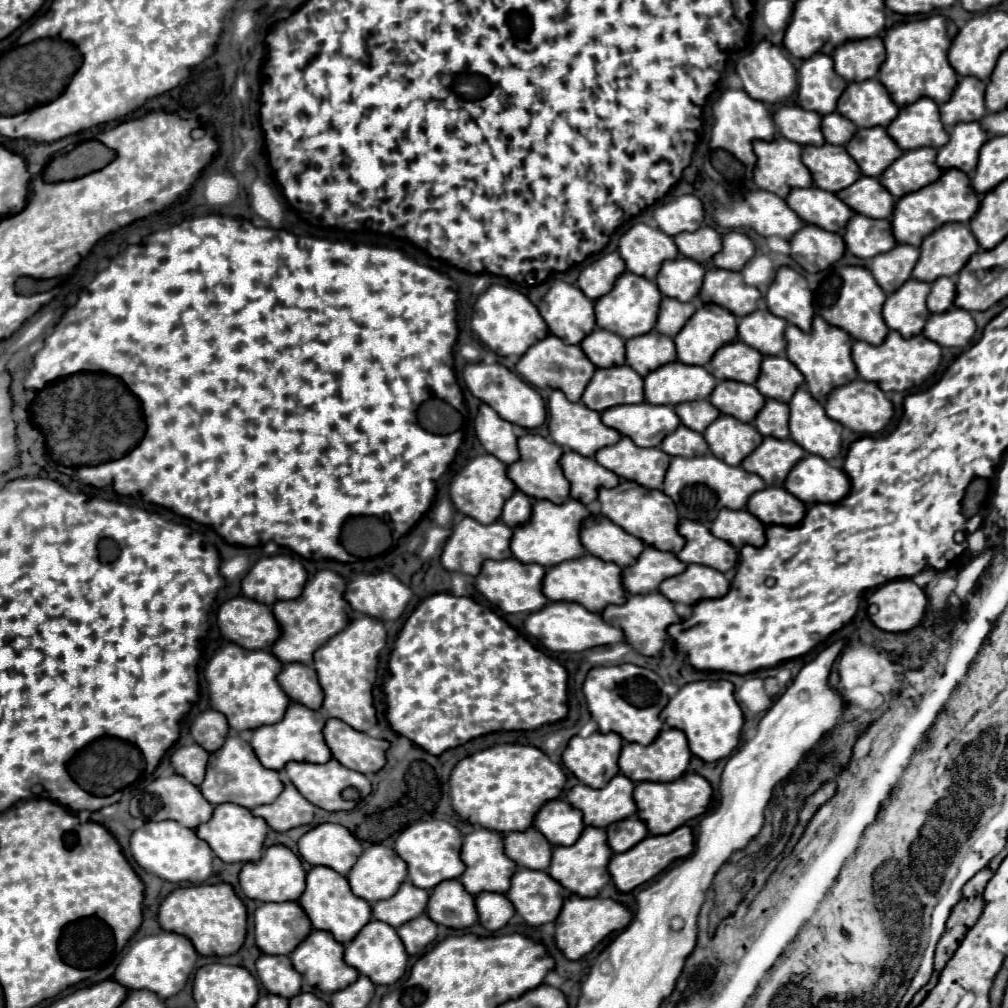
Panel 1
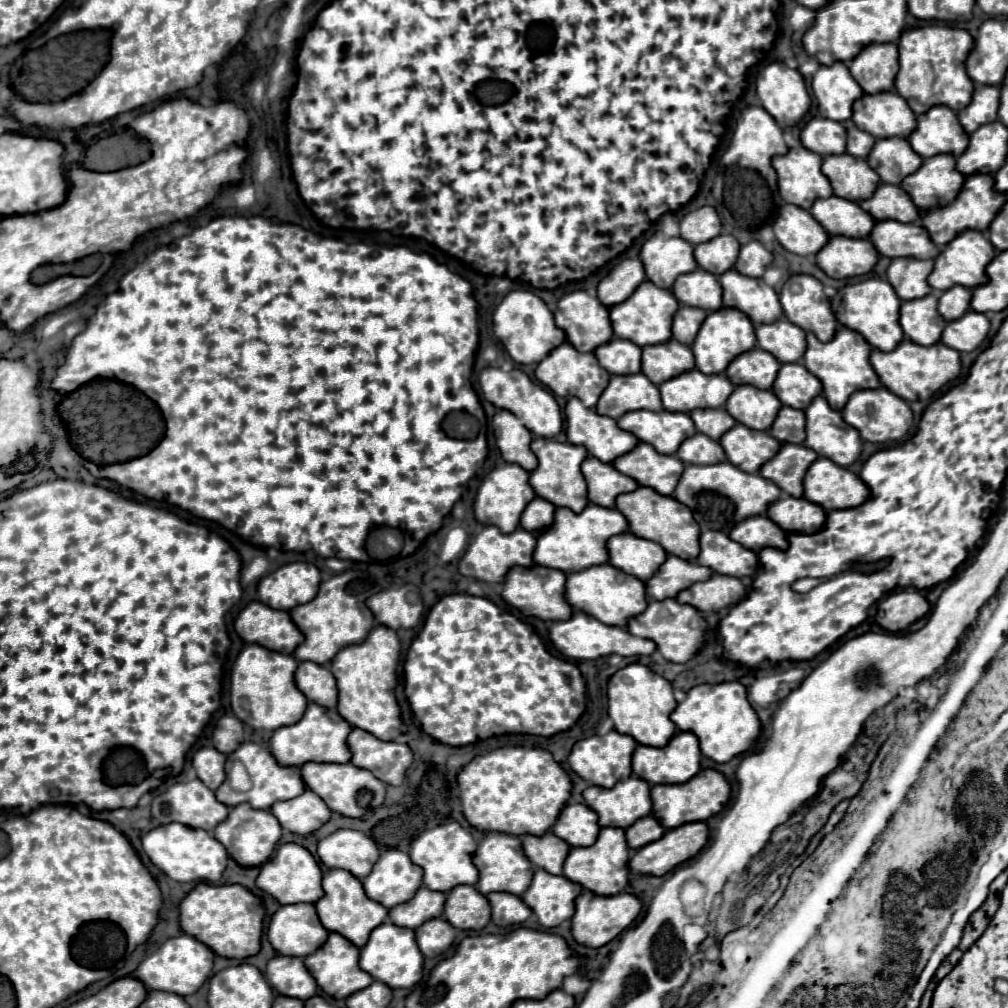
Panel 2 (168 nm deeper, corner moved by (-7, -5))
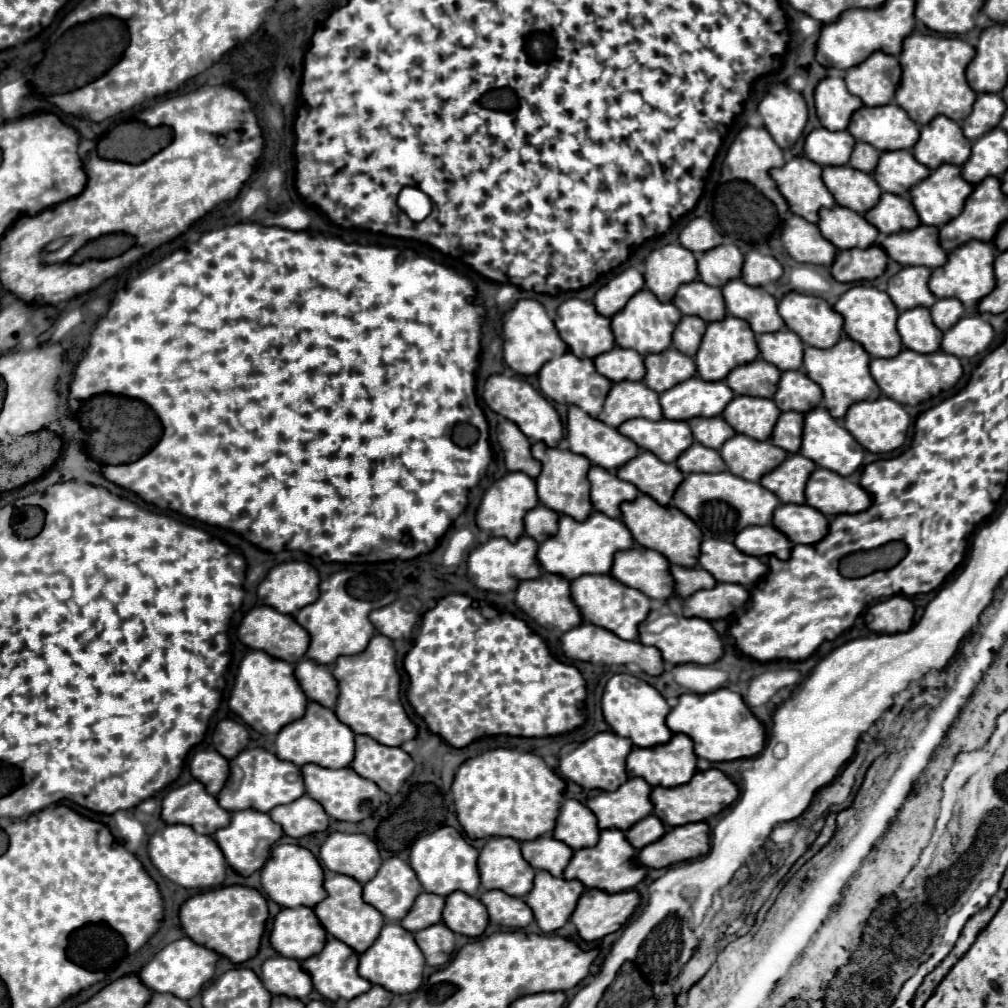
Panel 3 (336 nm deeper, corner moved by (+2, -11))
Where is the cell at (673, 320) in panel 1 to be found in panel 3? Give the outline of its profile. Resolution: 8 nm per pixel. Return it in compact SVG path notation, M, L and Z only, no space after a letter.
M683 317L681 323L677 323L677 331L673 333L673 347L693 357L697 353L697 347L701 345L705 327L707 323L701 317Z

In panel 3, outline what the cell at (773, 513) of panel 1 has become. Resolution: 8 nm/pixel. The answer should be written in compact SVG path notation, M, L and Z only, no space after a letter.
M779 505L773 515L773 525L793 543L819 543L829 531L829 519L809 505Z

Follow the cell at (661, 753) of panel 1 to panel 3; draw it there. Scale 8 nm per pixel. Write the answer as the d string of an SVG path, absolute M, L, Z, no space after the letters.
M675 733L671 741L663 743L661 747L635 747L627 757L627 773L629 777L645 779L651 787L683 785L691 781L691 777L697 773L697 755L693 751L693 741L683 733Z

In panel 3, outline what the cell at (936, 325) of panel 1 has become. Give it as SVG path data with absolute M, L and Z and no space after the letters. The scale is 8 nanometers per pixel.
M979 315L963 317L955 327L945 331L941 349L957 357L975 357L993 341L993 327Z

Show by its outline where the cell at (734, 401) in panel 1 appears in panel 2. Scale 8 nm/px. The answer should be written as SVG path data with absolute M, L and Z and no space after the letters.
M738 385L728 397L724 409L742 425L758 431L770 429L782 403L774 393L756 389L752 385Z

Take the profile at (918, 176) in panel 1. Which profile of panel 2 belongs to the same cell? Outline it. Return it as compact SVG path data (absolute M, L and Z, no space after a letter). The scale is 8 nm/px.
M948 153L934 155L922 161L922 165L904 177L902 189L910 195L912 203L922 211L930 205L946 205L958 189L962 189L962 173L954 169L954 157Z

